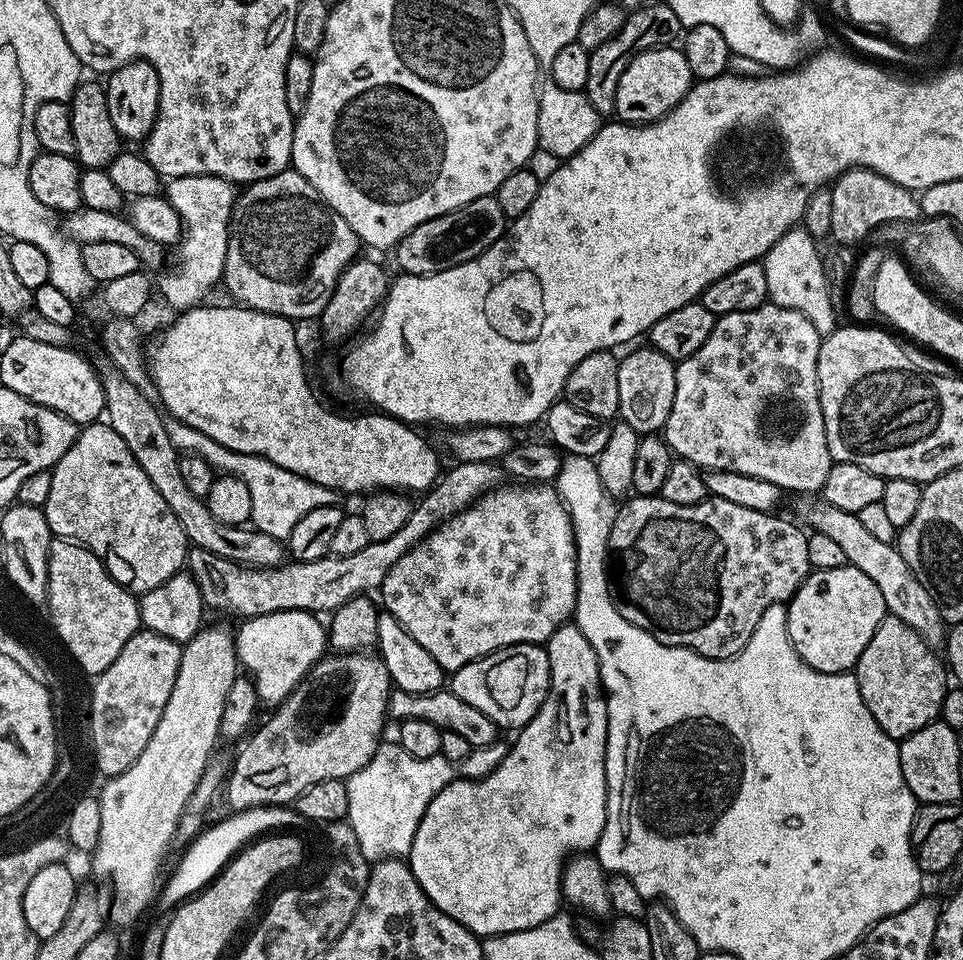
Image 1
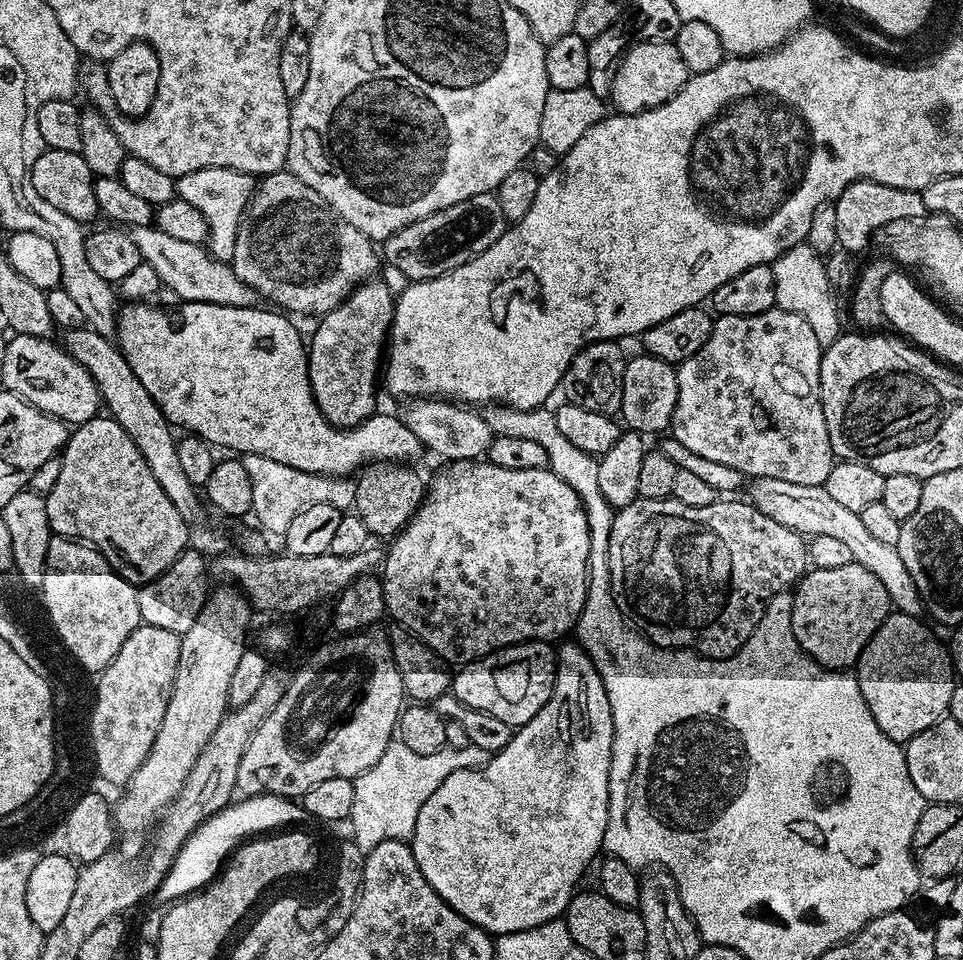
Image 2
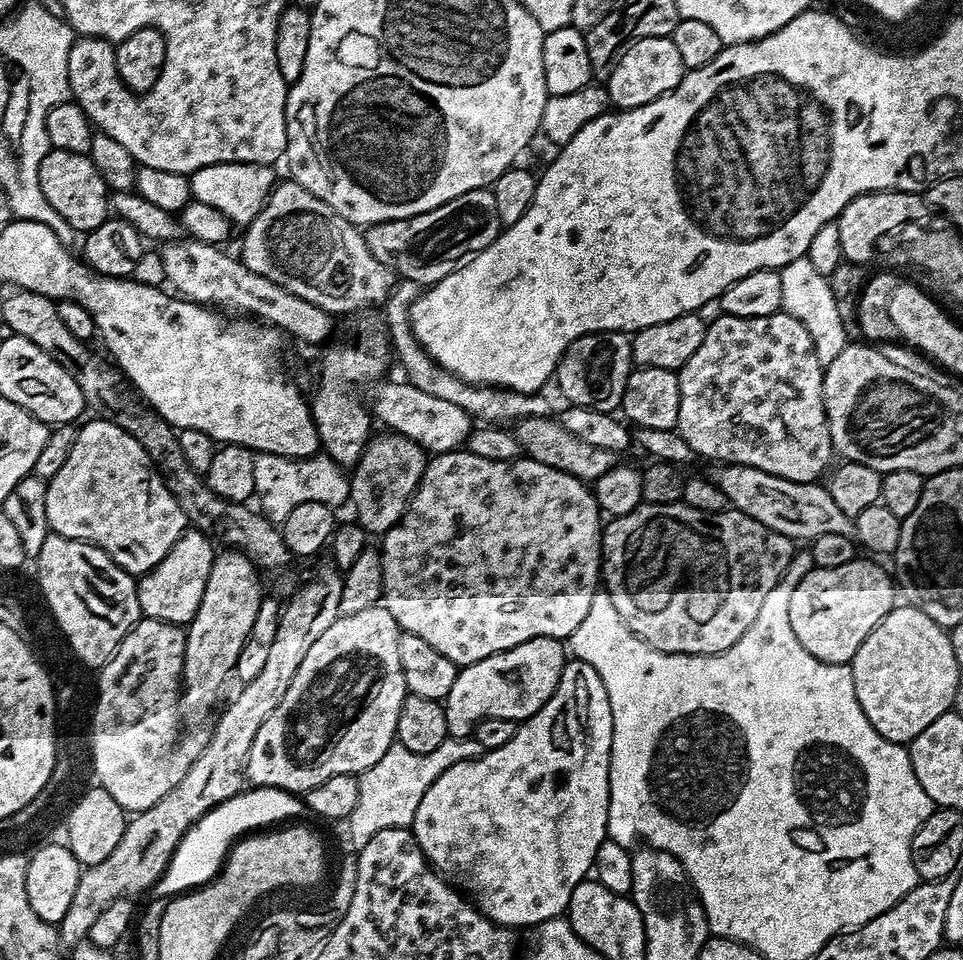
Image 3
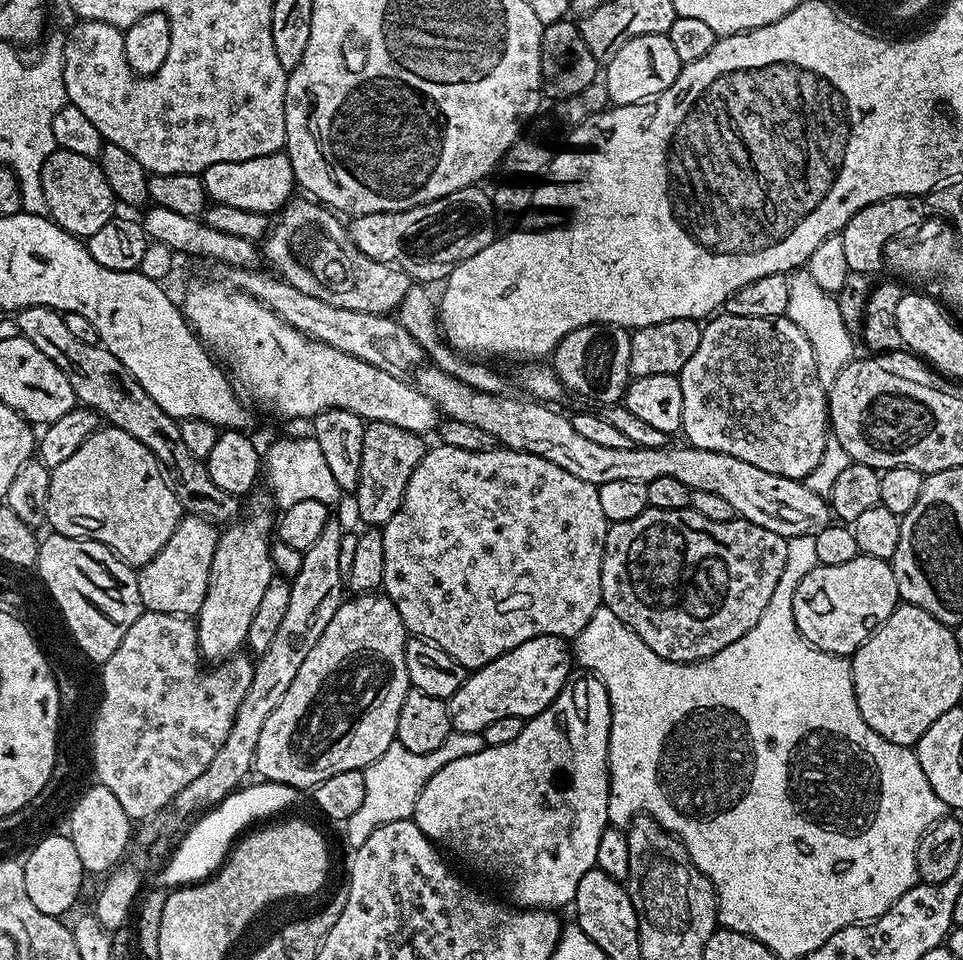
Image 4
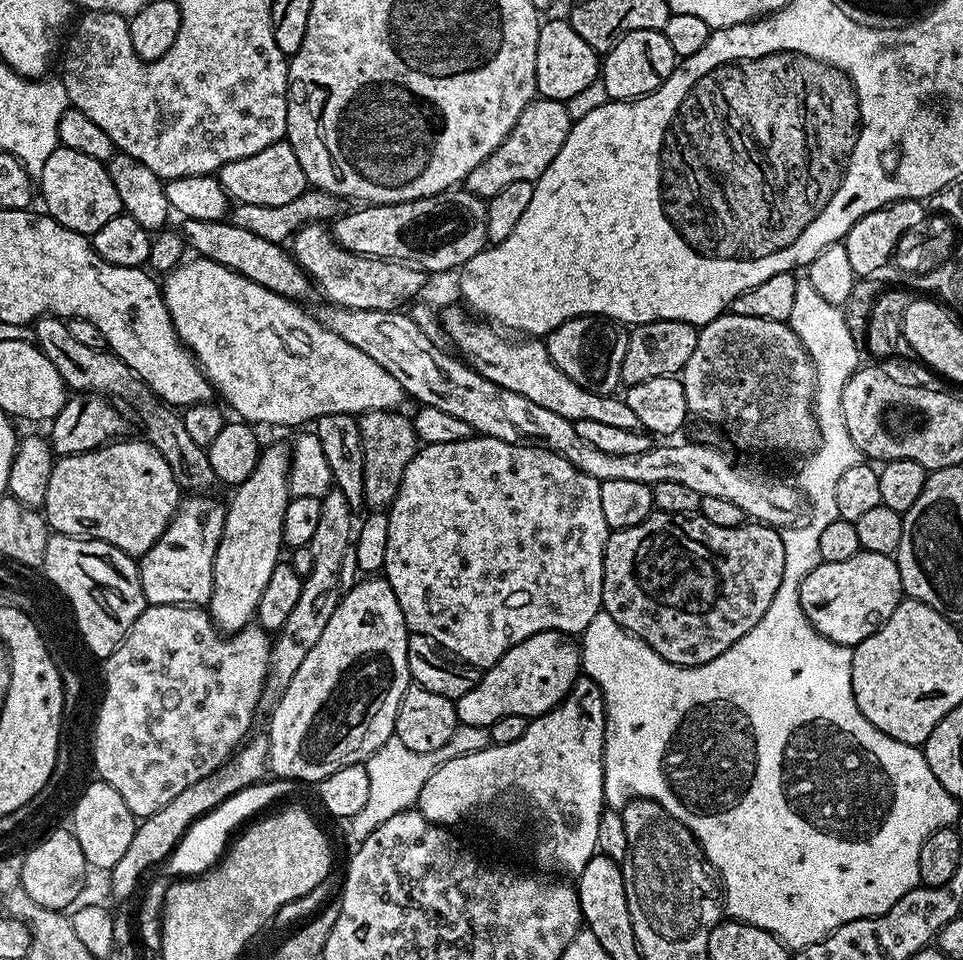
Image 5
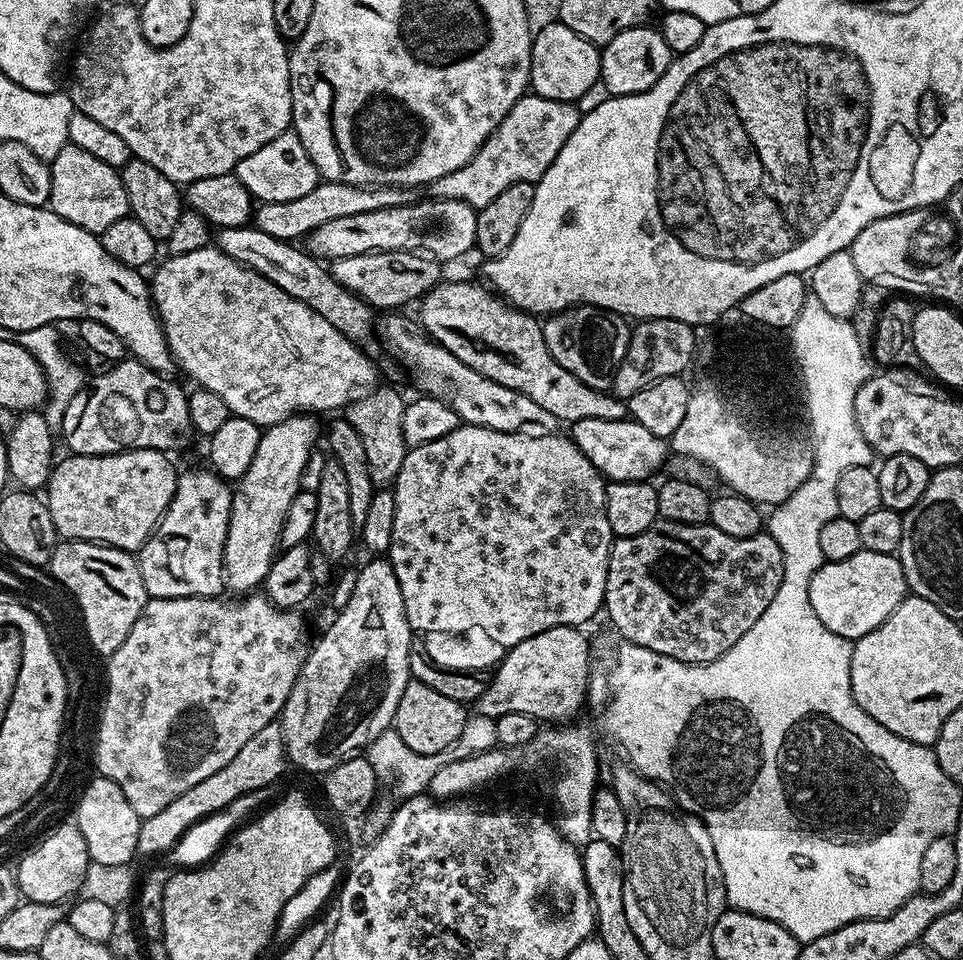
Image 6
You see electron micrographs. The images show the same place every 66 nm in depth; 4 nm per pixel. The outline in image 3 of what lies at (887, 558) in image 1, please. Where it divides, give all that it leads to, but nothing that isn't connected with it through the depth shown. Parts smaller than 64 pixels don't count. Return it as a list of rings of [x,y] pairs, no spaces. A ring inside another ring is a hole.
[[[726,464],[717,469],[714,479],[722,494],[726,494],[729,505],[778,534],[791,536],[796,542],[810,542],[818,538],[818,534],[853,535],[853,521],[838,510],[823,483],[790,482],[741,464]]]

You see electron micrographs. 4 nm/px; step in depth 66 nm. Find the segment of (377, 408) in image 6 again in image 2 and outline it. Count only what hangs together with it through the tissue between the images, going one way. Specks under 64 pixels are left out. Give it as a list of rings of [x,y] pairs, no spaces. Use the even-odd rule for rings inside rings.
[[[396,462],[369,464],[355,477],[355,515],[362,518],[369,537],[395,537],[400,529],[408,525],[408,519],[415,514],[424,500],[426,480],[423,480],[412,466],[401,466]]]

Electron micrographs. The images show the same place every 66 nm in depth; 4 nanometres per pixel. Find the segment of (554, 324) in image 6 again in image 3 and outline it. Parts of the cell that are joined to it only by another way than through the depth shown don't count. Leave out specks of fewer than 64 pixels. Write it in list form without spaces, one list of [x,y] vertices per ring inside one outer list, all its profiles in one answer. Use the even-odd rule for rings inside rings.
[[[588,332],[562,354],[554,373],[554,384],[560,387],[569,405],[615,413],[620,408],[633,367],[632,342],[625,333]]]

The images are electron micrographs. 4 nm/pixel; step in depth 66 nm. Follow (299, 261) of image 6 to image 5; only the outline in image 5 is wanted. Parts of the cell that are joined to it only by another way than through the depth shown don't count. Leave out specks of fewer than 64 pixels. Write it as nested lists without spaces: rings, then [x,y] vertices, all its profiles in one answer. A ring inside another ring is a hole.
[[[227,219],[218,221],[183,221],[183,239],[187,247],[192,248],[197,257],[213,260],[246,278],[250,282],[258,282],[258,286],[266,286],[266,290],[274,290],[274,294],[284,296],[293,302],[304,302],[314,292],[312,280],[300,268],[291,251],[284,244],[266,242],[266,238],[258,238],[258,234],[250,234],[250,230],[242,230]]]

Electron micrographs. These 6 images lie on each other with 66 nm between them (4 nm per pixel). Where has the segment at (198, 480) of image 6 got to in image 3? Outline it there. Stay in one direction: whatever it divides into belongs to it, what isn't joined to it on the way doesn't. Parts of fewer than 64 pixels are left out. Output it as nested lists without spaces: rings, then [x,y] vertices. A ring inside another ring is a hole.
[[[185,530],[170,546],[170,554],[158,562],[149,572],[136,580],[138,606],[147,619],[161,620],[171,624],[187,626],[198,614],[198,606],[202,602],[202,590],[206,590],[206,582],[210,578],[212,564],[218,555],[212,549],[213,541],[202,532]]]

